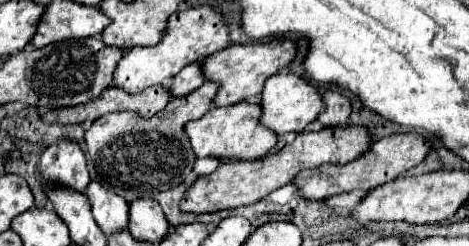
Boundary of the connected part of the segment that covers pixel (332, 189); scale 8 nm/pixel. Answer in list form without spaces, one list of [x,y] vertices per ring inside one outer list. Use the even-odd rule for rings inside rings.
[[[399,133],[399,135],[389,135],[383,137],[379,141],[375,141],[371,145],[371,151],[367,151],[365,155],[361,155],[359,159],[347,163],[347,165],[335,165],[335,163],[327,163],[327,165],[319,165],[315,169],[307,169],[301,171],[295,177],[295,185],[299,187],[299,191],[307,197],[307,199],[325,199],[337,193],[347,193],[353,189],[375,189],[383,183],[393,181],[395,177],[399,177],[401,173],[405,173],[407,169],[419,165],[427,153],[431,151],[431,143],[419,135],[419,133]]]

